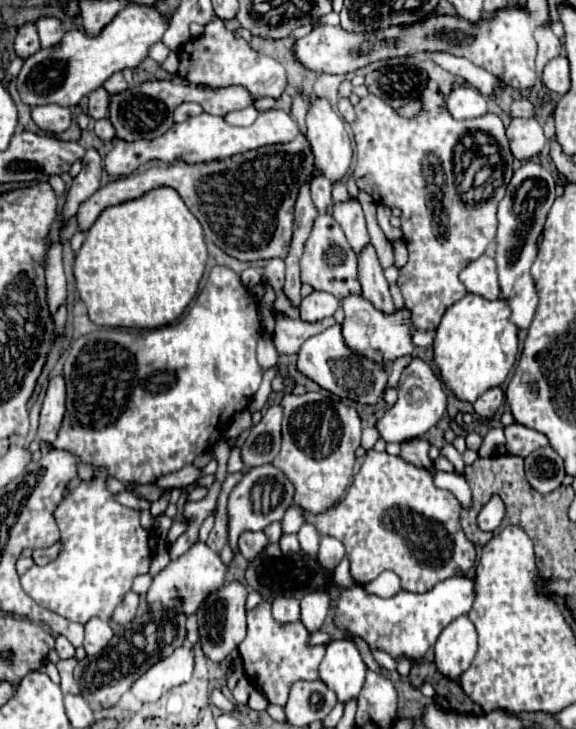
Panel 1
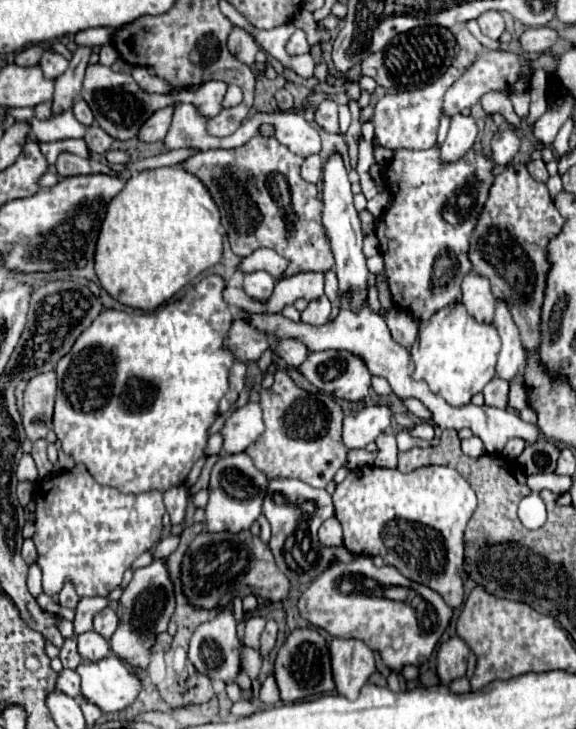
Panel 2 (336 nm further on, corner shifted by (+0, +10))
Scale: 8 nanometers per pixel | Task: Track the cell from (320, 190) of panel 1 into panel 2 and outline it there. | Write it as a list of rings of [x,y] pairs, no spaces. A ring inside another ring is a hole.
[[[310,155],[304,159],[302,165],[302,179],[310,183],[318,183],[322,177],[322,159],[320,155]]]

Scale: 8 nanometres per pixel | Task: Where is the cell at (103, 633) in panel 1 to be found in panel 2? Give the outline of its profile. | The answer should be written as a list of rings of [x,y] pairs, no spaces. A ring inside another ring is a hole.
[[[88,631],[76,639],[78,643],[78,653],[84,661],[98,661],[102,657],[110,655],[110,645],[108,641],[98,635],[96,631]]]

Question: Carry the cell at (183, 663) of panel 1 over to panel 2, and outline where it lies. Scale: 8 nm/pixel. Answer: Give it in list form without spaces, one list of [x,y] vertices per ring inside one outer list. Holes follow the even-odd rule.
[[[114,655],[94,663],[80,663],[76,671],[82,677],[82,697],[104,713],[122,711],[140,691],[136,673],[130,673],[130,667]]]

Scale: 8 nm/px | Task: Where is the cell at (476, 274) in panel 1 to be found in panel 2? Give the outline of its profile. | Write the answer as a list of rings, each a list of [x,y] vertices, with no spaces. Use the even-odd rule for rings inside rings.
[[[470,271],[462,281],[462,293],[464,293],[462,303],[468,309],[468,315],[480,323],[492,323],[496,299],[490,291],[488,279]]]

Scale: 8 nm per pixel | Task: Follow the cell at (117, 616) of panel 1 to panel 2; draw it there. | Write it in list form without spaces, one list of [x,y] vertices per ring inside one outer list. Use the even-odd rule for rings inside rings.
[[[106,607],[104,611],[100,611],[100,613],[96,615],[94,631],[96,631],[96,633],[100,633],[104,639],[110,639],[110,637],[112,637],[112,633],[116,631],[116,627],[118,627],[118,615],[116,615],[116,611],[114,611],[114,609]]]

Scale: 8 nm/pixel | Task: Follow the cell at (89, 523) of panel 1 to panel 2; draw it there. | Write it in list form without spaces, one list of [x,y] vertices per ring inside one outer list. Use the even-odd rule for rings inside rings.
[[[64,585],[64,589],[58,595],[58,603],[64,605],[64,607],[70,607],[70,609],[74,609],[78,605],[78,599],[80,597],[76,595],[76,591],[74,591],[72,585]]]

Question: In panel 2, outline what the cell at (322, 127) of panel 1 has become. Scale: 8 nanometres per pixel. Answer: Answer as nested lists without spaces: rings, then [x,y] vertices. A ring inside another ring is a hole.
[[[332,155],[330,161],[324,165],[324,189],[322,189],[322,201],[324,201],[324,213],[322,213],[322,225],[326,231],[326,237],[330,241],[330,249],[334,255],[334,273],[338,279],[338,295],[350,297],[350,309],[360,311],[368,299],[368,267],[366,257],[362,253],[362,229],[360,229],[360,217],[352,203],[351,182],[348,173],[344,169],[344,163],[340,155]]]

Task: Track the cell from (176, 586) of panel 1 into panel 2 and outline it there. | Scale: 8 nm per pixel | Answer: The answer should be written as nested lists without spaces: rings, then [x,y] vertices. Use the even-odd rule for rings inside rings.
[[[152,561],[148,567],[136,569],[130,585],[124,589],[120,601],[118,601],[118,629],[110,637],[110,649],[112,653],[134,667],[136,671],[144,671],[150,663],[152,645],[158,637],[158,633],[164,633],[168,627],[168,621],[174,613],[174,593],[172,593],[172,581],[168,577],[164,561]]]

